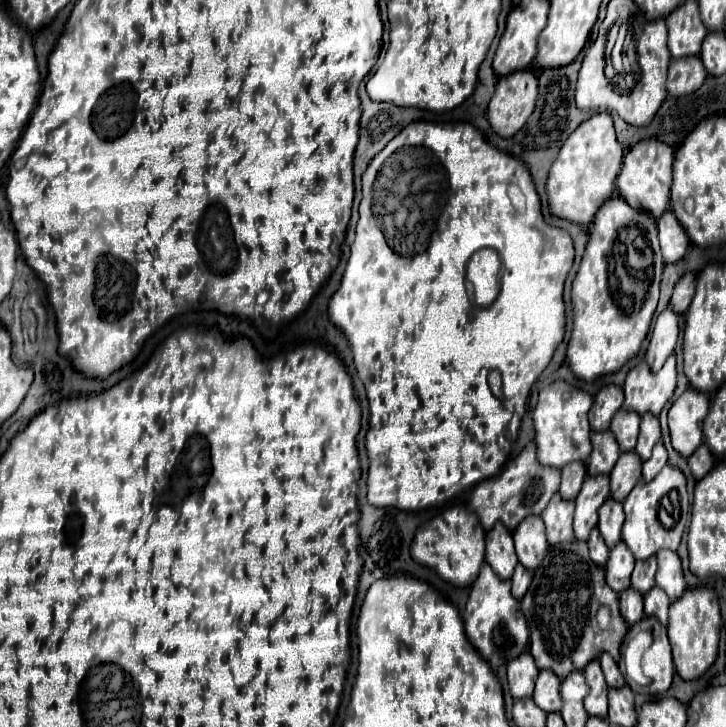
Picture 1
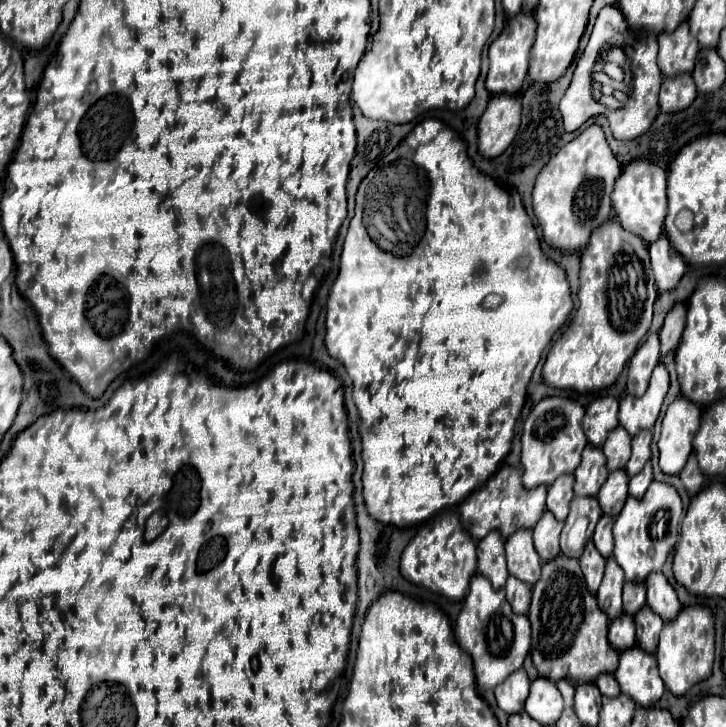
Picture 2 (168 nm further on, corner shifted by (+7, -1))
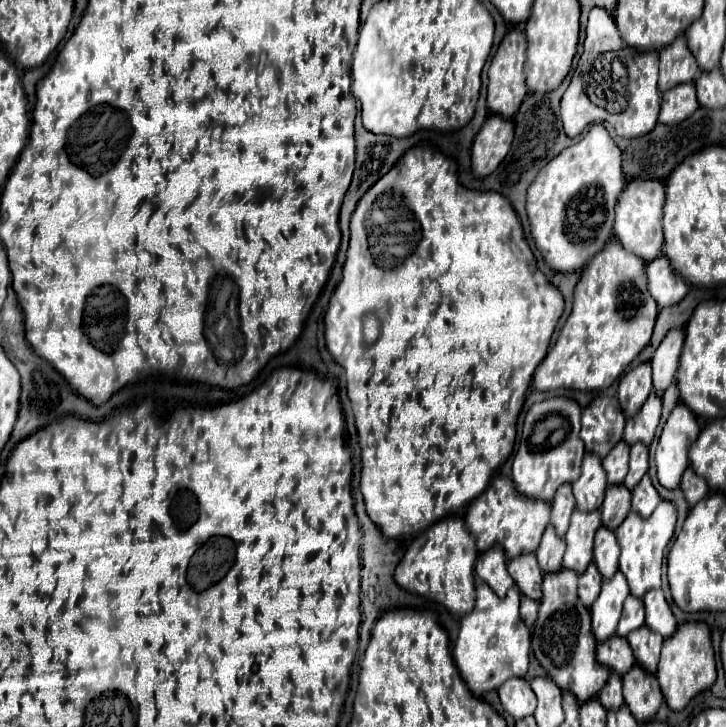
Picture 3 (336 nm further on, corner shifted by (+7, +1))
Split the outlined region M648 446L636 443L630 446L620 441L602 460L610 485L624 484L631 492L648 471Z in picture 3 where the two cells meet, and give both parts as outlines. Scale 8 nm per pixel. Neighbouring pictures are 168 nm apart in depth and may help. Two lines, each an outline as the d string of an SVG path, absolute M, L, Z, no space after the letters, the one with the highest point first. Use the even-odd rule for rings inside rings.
M620 441L615 449L602 460L602 465L607 474L607 482L610 485L620 485L625 481L629 471L630 446Z
M643 443L632 445L629 453L629 471L623 484L631 492L648 471L648 446Z

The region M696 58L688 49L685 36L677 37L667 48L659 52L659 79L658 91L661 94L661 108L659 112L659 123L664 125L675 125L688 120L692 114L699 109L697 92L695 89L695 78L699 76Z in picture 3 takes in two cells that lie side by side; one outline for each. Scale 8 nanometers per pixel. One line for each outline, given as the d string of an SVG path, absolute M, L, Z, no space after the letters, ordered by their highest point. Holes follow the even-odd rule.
M685 36L677 37L667 48L659 52L658 91L660 94L683 83L693 83L699 76L696 58L688 49Z
M695 82L677 85L661 94L659 123L675 125L688 120L699 109Z

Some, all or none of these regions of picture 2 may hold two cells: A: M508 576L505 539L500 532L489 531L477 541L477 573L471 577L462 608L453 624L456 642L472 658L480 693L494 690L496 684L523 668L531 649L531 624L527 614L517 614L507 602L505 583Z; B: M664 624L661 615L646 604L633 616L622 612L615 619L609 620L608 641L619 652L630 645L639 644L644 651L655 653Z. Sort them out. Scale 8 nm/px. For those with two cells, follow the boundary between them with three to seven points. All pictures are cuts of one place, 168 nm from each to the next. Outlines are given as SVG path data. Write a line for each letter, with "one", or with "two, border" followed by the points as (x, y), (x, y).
A: two, border (477, 572), (483, 574), (496, 588), (504, 588)
B: two, border (633, 616), (635, 630), (636, 643)

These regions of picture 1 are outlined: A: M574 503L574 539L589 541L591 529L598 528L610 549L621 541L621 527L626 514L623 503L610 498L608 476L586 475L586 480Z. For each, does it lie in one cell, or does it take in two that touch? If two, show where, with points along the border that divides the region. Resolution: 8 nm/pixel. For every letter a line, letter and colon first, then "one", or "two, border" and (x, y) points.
A: two, border (609, 496), (597, 510), (598, 522), (596, 527)

